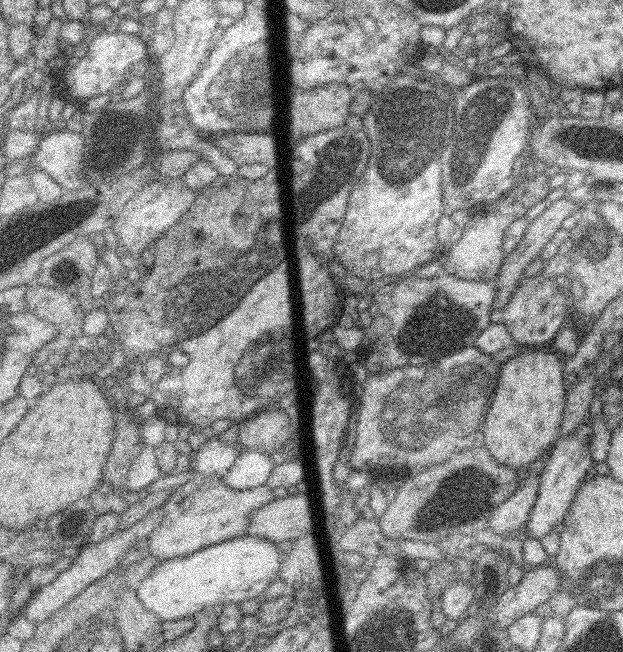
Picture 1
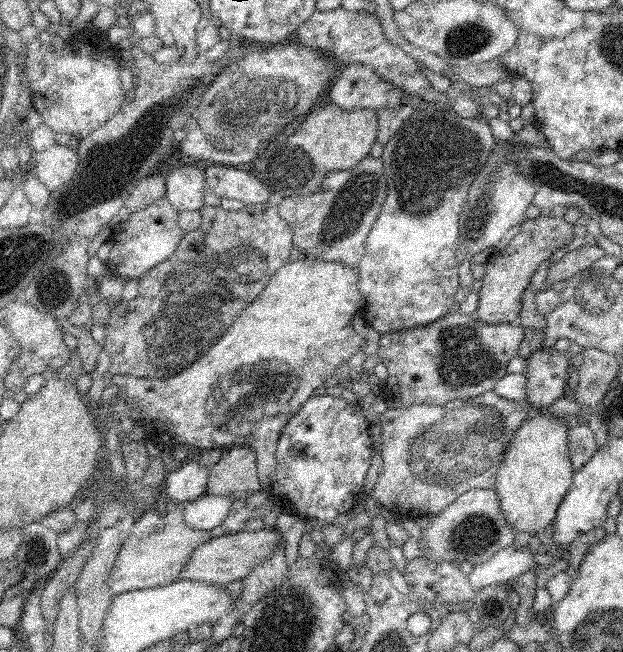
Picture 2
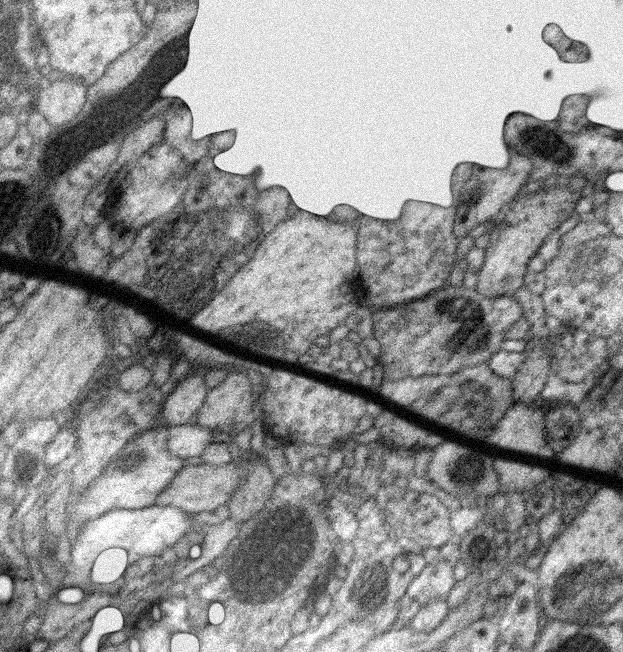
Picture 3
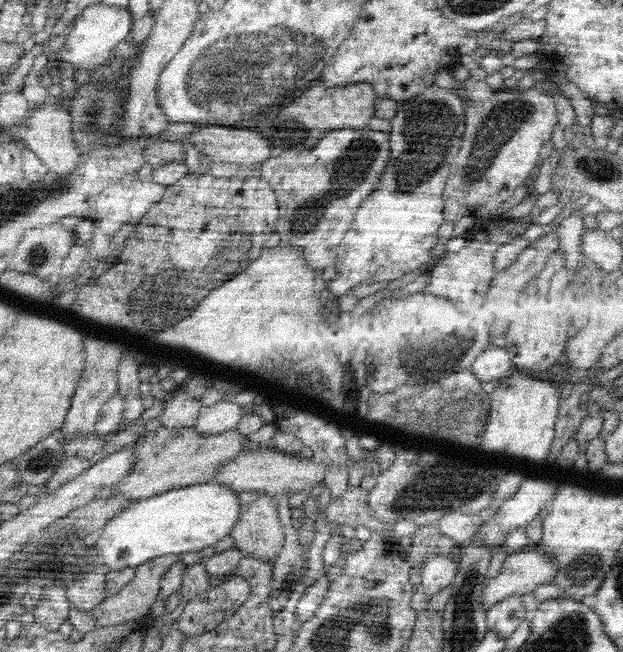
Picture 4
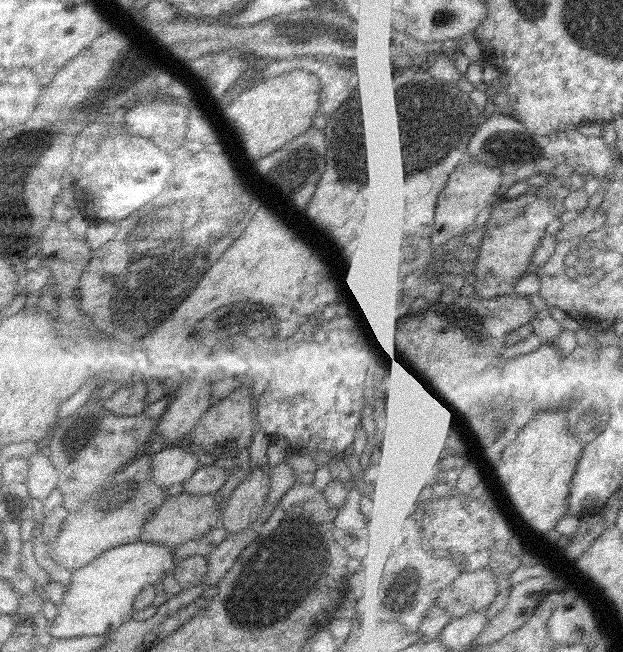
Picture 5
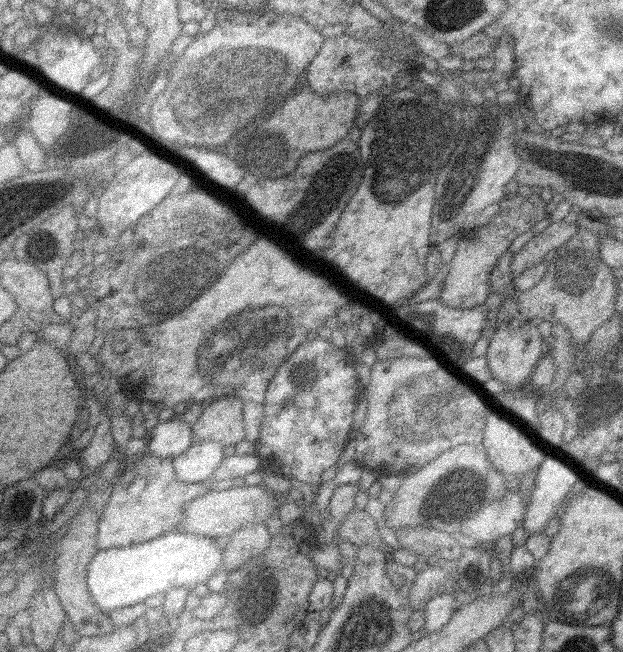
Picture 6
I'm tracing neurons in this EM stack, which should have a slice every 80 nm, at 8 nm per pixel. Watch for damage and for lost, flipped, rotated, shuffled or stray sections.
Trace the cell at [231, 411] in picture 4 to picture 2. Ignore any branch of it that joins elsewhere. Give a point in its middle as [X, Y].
[209, 512]

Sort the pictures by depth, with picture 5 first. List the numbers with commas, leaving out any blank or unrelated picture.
5, 3, 2, 6, 1, 4

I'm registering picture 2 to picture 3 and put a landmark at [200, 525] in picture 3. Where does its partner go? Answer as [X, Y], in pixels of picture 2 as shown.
[217, 600]

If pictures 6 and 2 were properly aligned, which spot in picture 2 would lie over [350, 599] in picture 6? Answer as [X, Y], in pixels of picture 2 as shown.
[367, 641]

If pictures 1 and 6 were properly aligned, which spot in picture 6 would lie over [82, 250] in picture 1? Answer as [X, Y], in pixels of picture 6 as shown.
[63, 229]

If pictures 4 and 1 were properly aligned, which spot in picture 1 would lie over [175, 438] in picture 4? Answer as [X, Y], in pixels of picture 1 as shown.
[212, 492]

